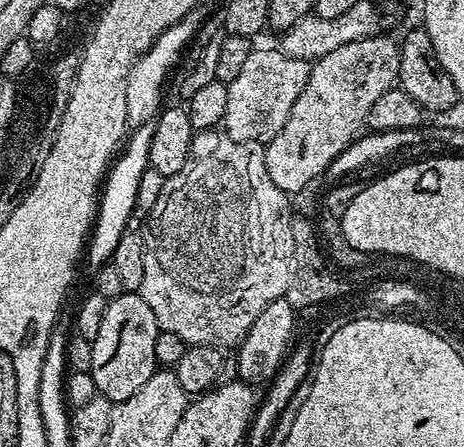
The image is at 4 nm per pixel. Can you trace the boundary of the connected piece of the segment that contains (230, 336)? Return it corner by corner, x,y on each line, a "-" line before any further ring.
198,130
192,138
192,146
188,150
188,162
184,162
180,174
166,177
164,190
160,190
160,198
156,198
156,206
152,206
150,216
144,225
144,282
141,295
144,302
156,314
156,322
161,331
176,334
189,346
203,344
223,350
233,349
241,344
242,339
248,334
252,322
260,318
260,310
268,306
268,302
276,302
283,299
288,290
288,277
291,275
291,263
293,262
292,238
292,209
290,209
291,197
272,178
268,178
268,166
266,165
265,147
256,142
236,142
222,130

